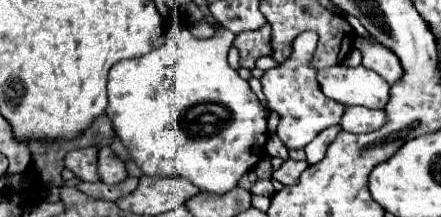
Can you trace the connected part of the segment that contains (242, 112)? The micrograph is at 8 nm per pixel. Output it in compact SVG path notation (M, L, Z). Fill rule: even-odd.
M220 27L210 39L196 39L190 33L168 33L168 39L166 39L166 43L162 47L154 49L152 53L148 53L144 57L120 61L120 63L116 63L110 69L110 77L108 77L108 109L106 109L106 115L112 119L112 125L116 125L116 133L120 137L120 141L128 147L128 151L132 153L132 159L144 171L144 175L160 175L160 177L178 175L178 177L186 177L196 187L200 187L200 191L208 191L208 193L220 195L220 193L226 193L228 189L234 189L236 183L238 183L238 179L264 157L264 145L268 141L266 111L260 105L258 97L252 93L250 85L244 79L240 79L238 71L234 71L228 65L228 61L226 61L228 49L232 47L232 41L234 41L232 33L228 29L224 29L224 27Z

